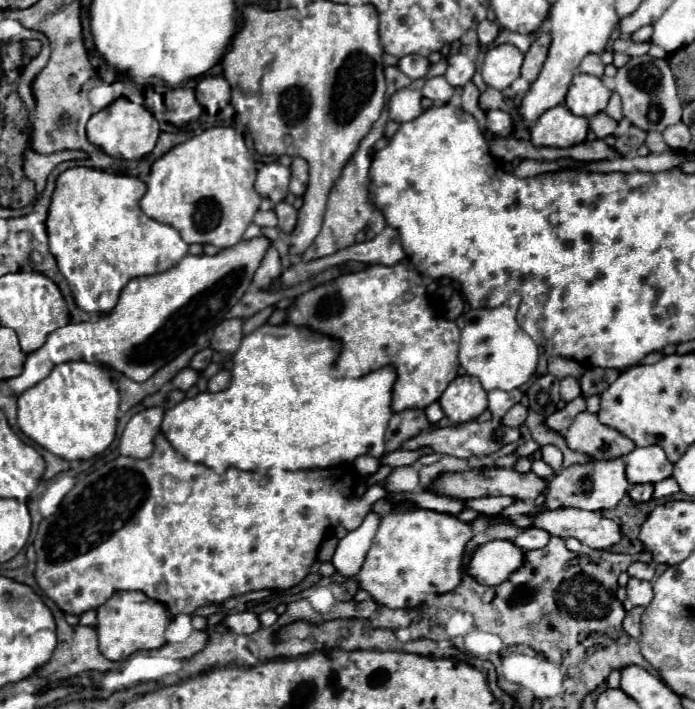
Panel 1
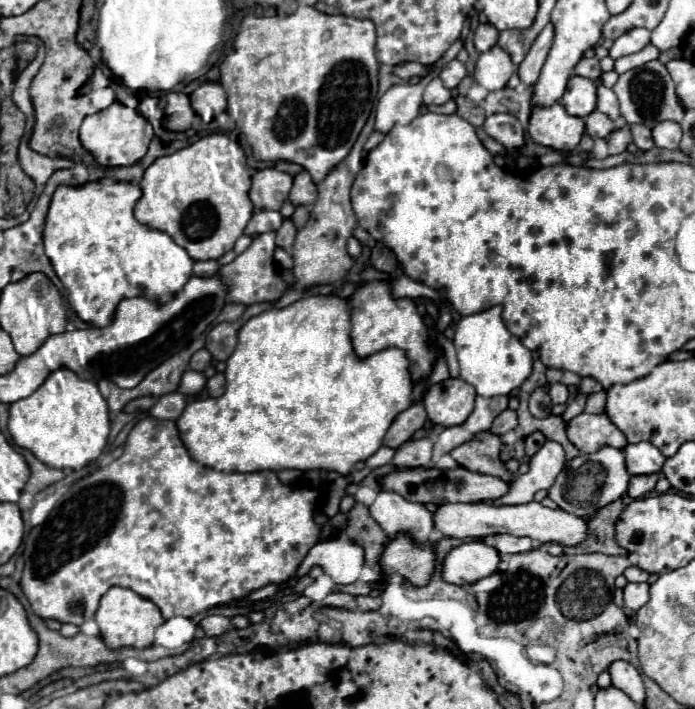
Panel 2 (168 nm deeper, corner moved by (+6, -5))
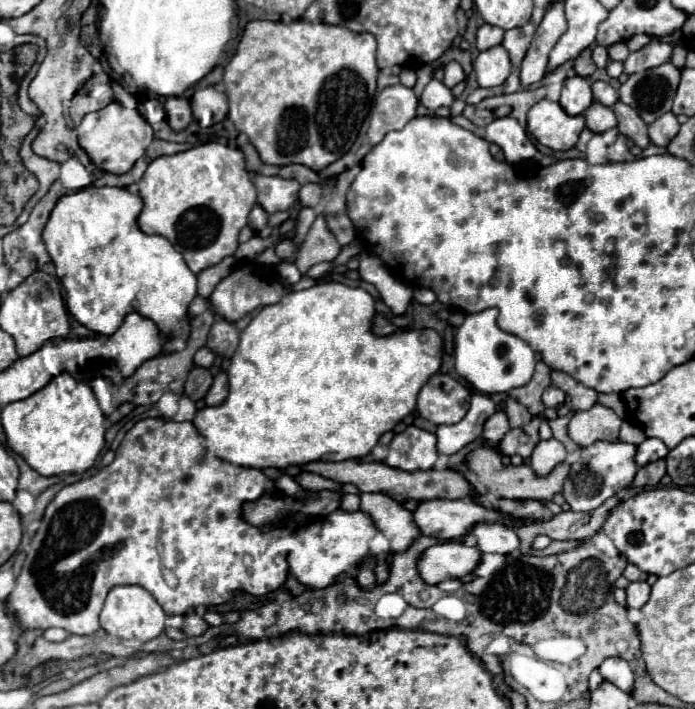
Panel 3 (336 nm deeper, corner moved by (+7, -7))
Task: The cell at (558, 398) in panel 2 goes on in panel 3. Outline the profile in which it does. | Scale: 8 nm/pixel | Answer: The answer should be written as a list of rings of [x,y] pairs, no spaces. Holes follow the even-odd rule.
[[[549,386],[549,388],[545,390],[545,394],[543,394],[543,404],[545,404],[545,406],[557,408],[557,406],[561,406],[563,402],[565,402],[565,392],[563,392],[563,390],[559,390],[557,386]]]

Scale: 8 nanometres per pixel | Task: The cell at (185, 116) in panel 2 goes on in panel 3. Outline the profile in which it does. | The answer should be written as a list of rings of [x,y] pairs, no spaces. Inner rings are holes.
[[[183,96],[167,98],[165,100],[165,114],[167,114],[167,124],[171,130],[185,130],[189,126],[189,122],[193,120],[189,100]]]

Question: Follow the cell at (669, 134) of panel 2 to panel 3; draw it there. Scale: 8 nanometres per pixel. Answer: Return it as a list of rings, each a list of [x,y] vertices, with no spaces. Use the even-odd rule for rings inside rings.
[[[673,112],[663,114],[661,118],[657,118],[657,122],[649,124],[649,138],[655,146],[669,146],[669,142],[677,136],[679,130],[679,122],[675,118]]]

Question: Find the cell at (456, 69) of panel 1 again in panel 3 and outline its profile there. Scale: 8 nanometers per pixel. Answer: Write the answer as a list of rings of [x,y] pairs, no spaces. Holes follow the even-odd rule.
[[[451,60],[451,62],[445,64],[445,78],[443,78],[443,84],[445,84],[447,88],[453,88],[453,86],[459,84],[463,78],[465,78],[465,74],[463,74],[463,68],[461,68],[459,62]]]

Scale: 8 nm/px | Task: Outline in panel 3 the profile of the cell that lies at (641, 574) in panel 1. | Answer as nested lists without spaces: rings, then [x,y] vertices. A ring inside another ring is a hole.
[[[629,564],[629,566],[625,568],[623,576],[625,576],[629,582],[645,582],[645,580],[647,580],[647,574],[645,574],[643,570],[639,570],[637,566],[633,566],[633,564]]]

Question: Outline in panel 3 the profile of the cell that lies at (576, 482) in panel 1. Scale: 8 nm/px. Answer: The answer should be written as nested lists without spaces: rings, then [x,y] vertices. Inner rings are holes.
[[[595,442],[587,448],[581,448],[579,460],[571,464],[571,474],[563,484],[563,498],[573,512],[591,512],[599,508],[607,498],[615,496],[619,490],[631,486],[637,464],[635,464],[635,446],[627,442]]]

